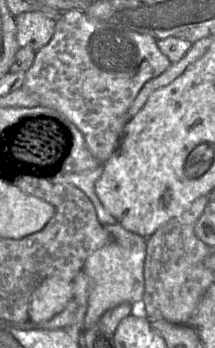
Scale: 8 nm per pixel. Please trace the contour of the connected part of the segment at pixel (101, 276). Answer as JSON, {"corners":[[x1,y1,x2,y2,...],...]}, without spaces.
{"corners":[[119,223,103,224,111,241,93,252,86,260,82,271,90,281,90,295,84,316,84,329,94,326,106,311,123,302,140,307,144,292,144,261,146,238,124,229]]}

